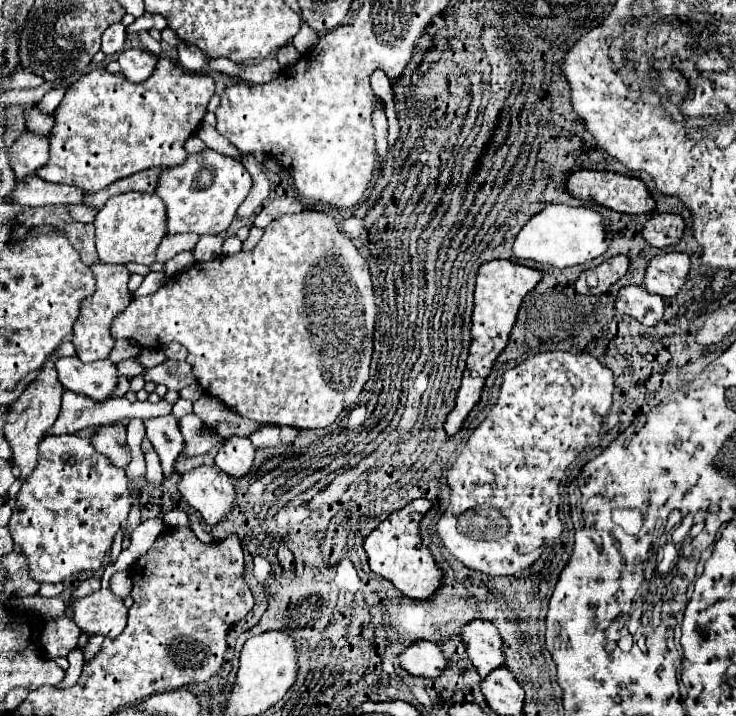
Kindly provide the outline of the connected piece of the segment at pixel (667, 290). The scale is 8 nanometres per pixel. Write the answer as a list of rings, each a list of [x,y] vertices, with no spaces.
[[[682,252],[658,254],[648,260],[648,268],[644,274],[644,288],[650,294],[658,296],[676,296],[682,284],[686,282],[690,270],[690,258]]]

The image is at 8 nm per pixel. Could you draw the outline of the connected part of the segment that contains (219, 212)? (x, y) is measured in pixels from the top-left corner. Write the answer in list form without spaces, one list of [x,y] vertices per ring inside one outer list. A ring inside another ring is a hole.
[[[212,148],[188,154],[184,164],[164,168],[156,184],[156,194],[166,206],[166,234],[172,236],[192,232],[202,236],[224,232],[232,224],[236,210],[248,196],[250,188],[250,174],[232,156],[220,154]]]

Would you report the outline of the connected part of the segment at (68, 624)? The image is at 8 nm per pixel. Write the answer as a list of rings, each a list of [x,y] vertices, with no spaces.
[[[66,616],[52,618],[42,624],[40,646],[48,654],[48,658],[66,656],[70,648],[76,648],[80,636],[80,628]]]

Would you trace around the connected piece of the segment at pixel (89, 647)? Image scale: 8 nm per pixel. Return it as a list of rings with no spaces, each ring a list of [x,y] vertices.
[[[100,634],[90,636],[88,644],[82,648],[82,650],[84,650],[84,656],[86,656],[86,662],[88,662],[88,658],[96,656],[96,652],[98,652],[98,650],[100,650],[100,646],[102,646],[102,640],[104,640],[104,636],[100,636]]]

